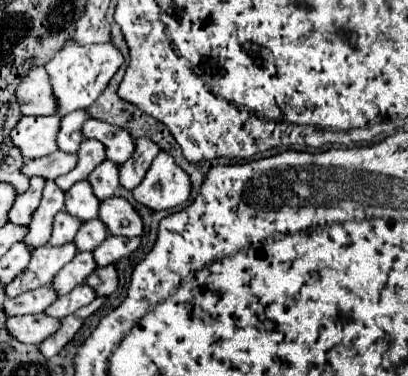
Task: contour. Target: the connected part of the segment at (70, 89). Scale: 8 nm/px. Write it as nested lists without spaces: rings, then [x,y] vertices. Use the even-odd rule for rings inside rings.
[[[66,43],[46,63],[46,71],[50,75],[54,95],[58,99],[58,115],[66,115],[76,109],[88,109],[90,103],[94,103],[98,95],[106,89],[108,81],[114,77],[114,73],[122,63],[124,63],[124,55],[112,43],[104,43],[104,45],[90,43],[90,47],[82,47],[80,43]]]

